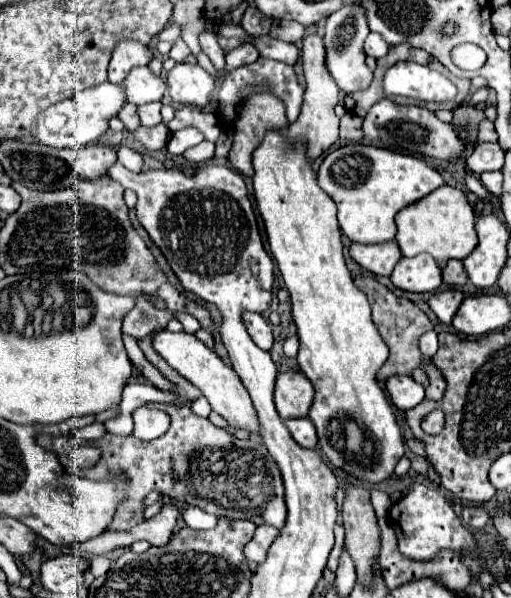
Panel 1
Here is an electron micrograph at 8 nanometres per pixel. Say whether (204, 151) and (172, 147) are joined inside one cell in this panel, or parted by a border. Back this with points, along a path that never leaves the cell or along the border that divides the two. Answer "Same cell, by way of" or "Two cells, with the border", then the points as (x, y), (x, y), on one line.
Two cells, with the border (181, 159), (182, 155), (189, 148), (194, 148), (195, 146), (198, 146), (204, 140)

